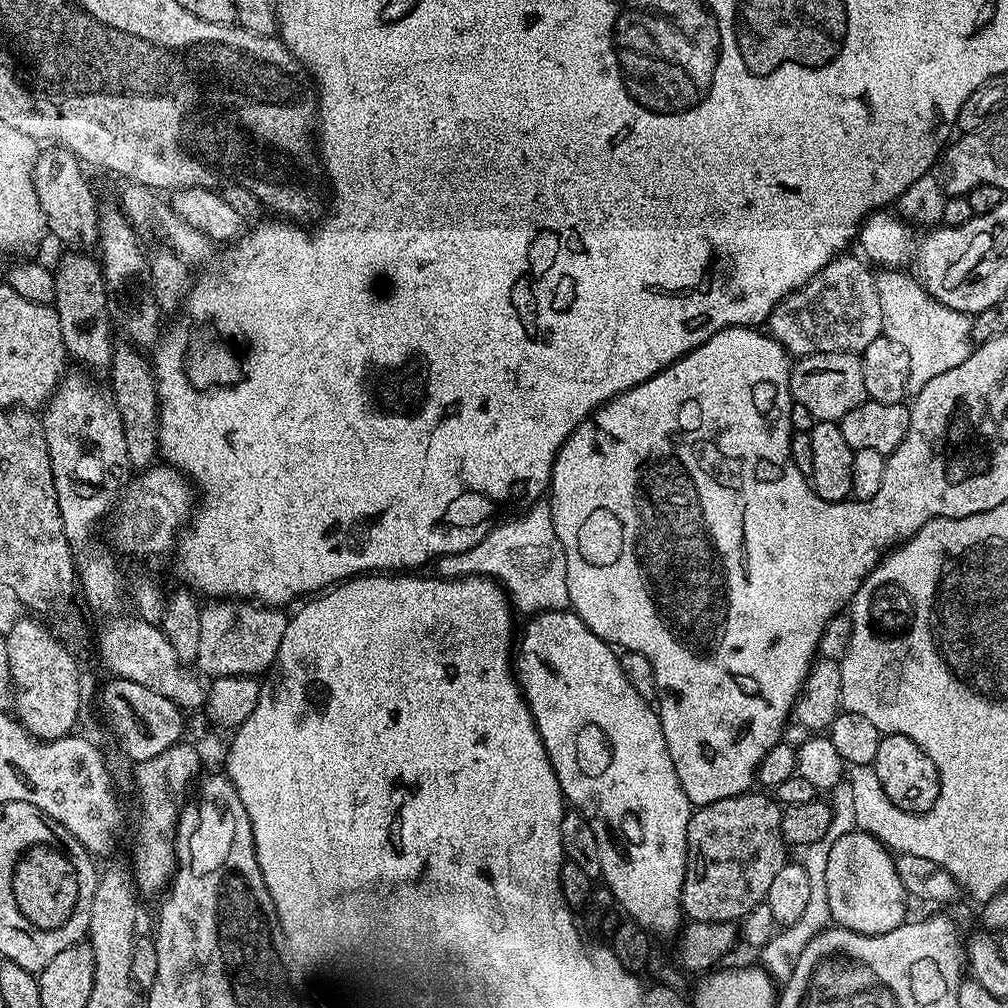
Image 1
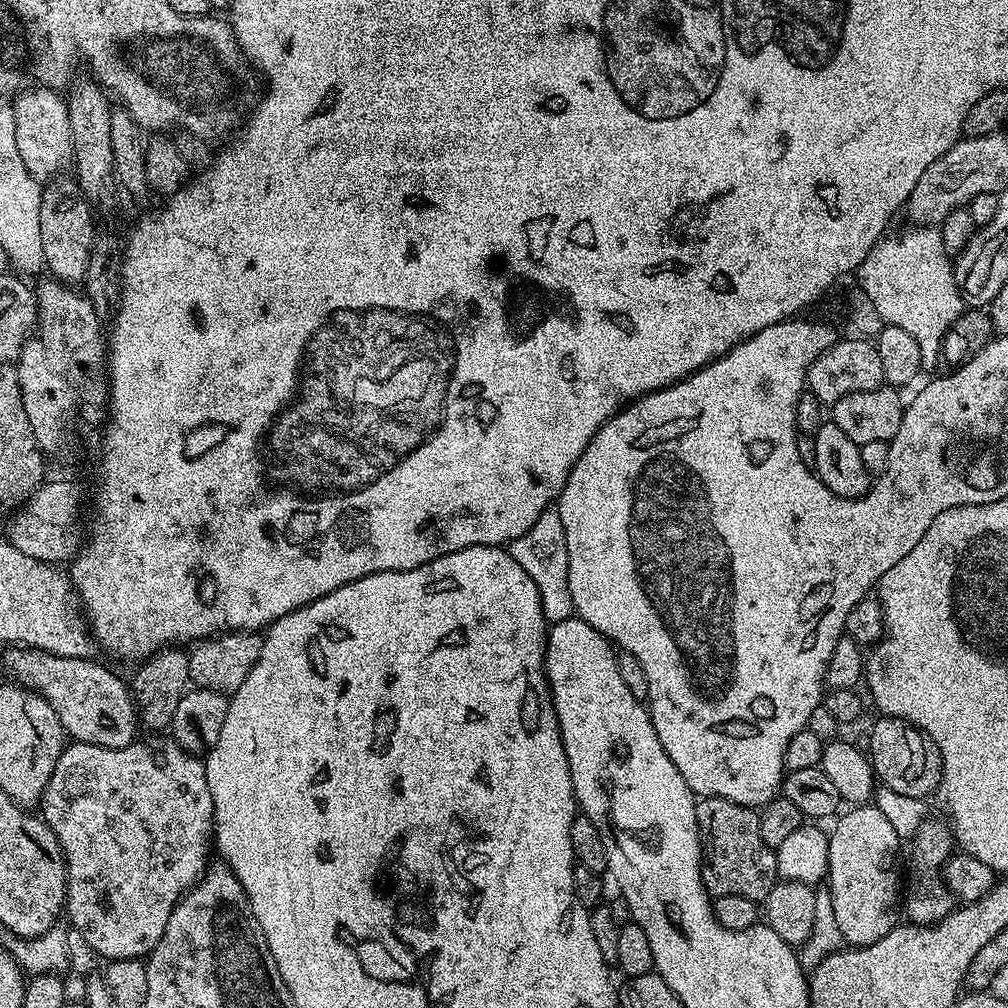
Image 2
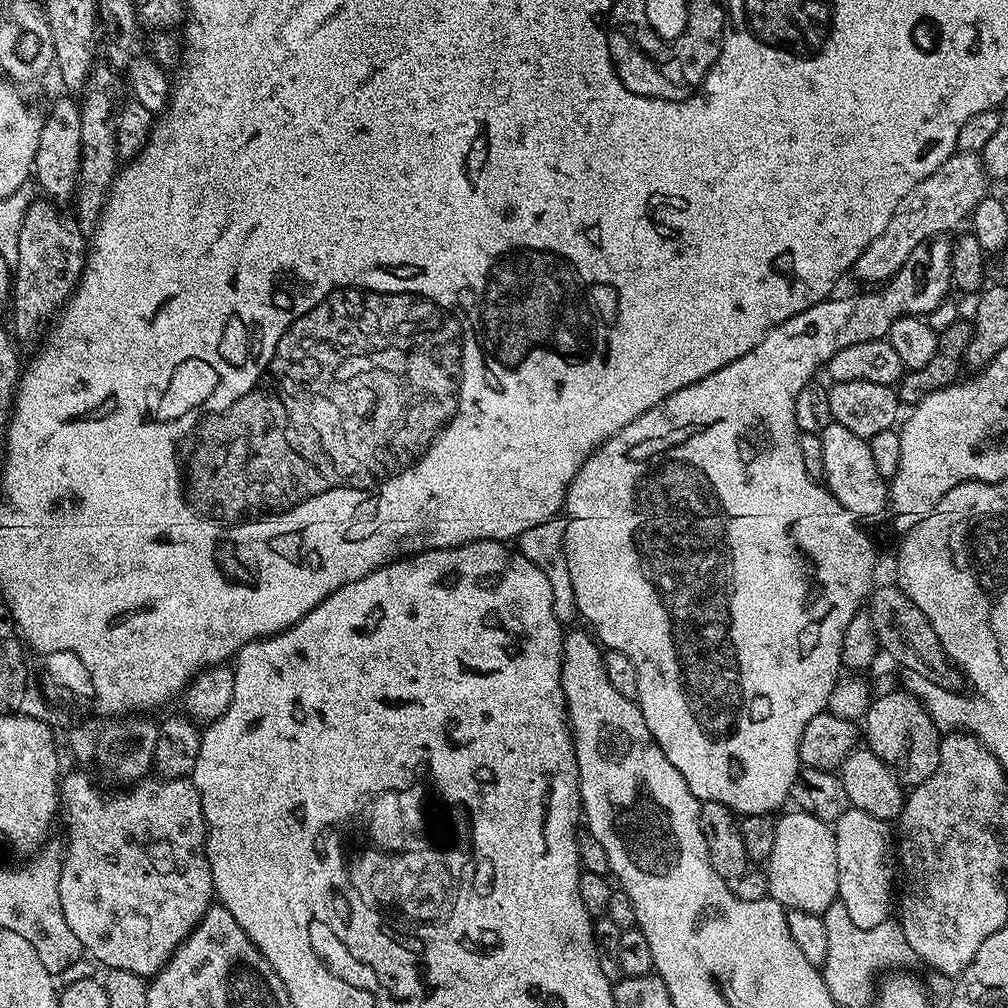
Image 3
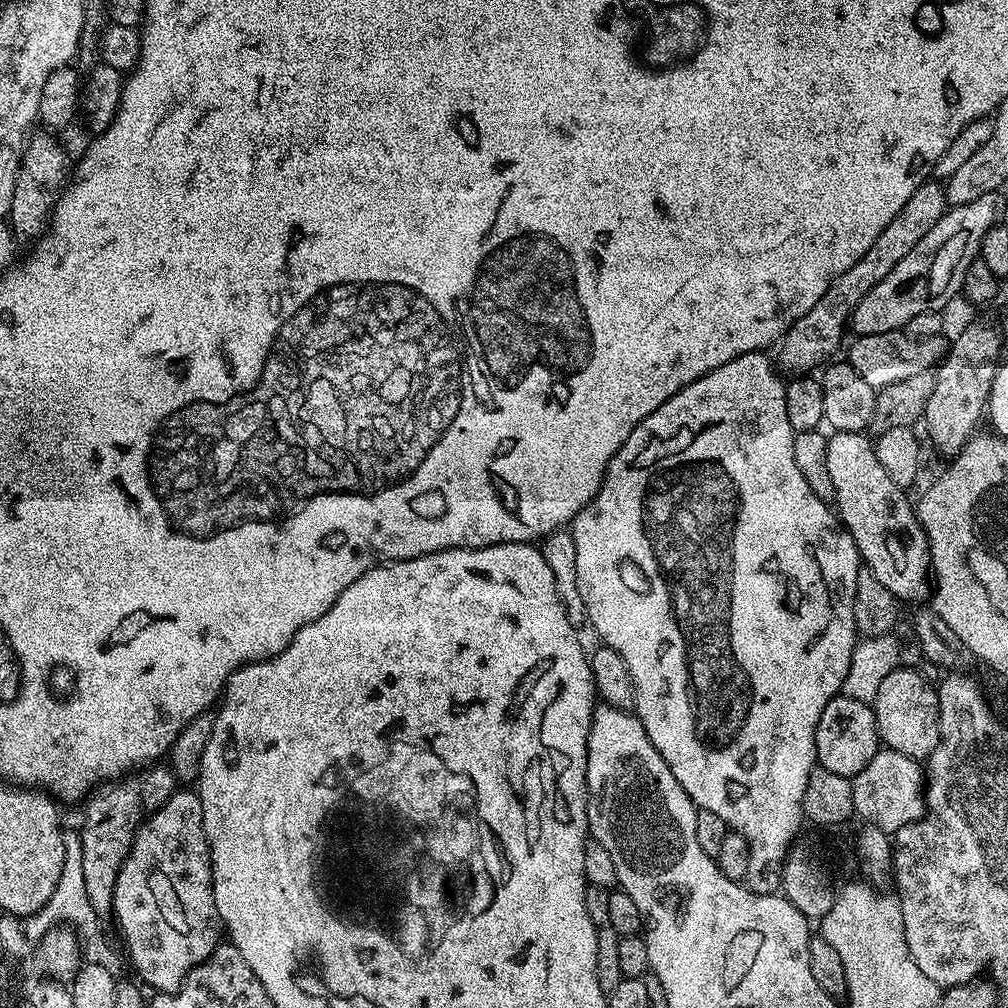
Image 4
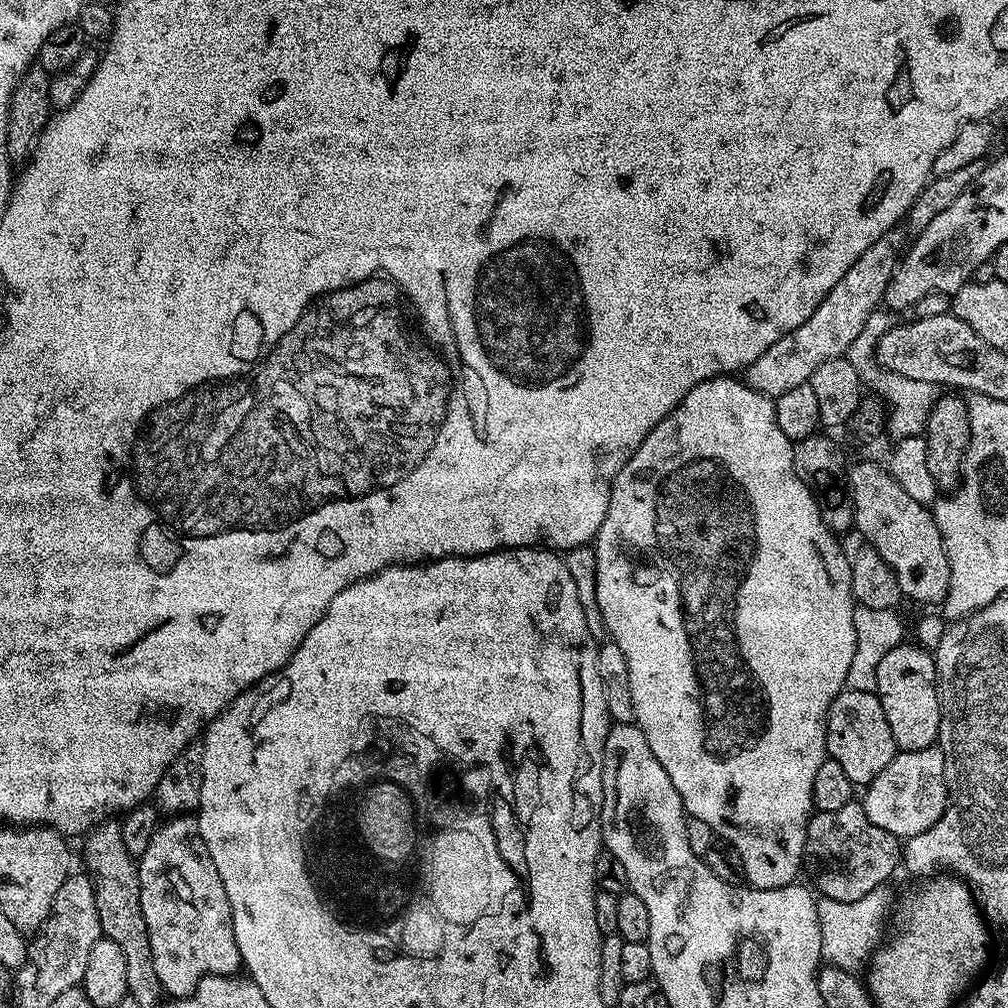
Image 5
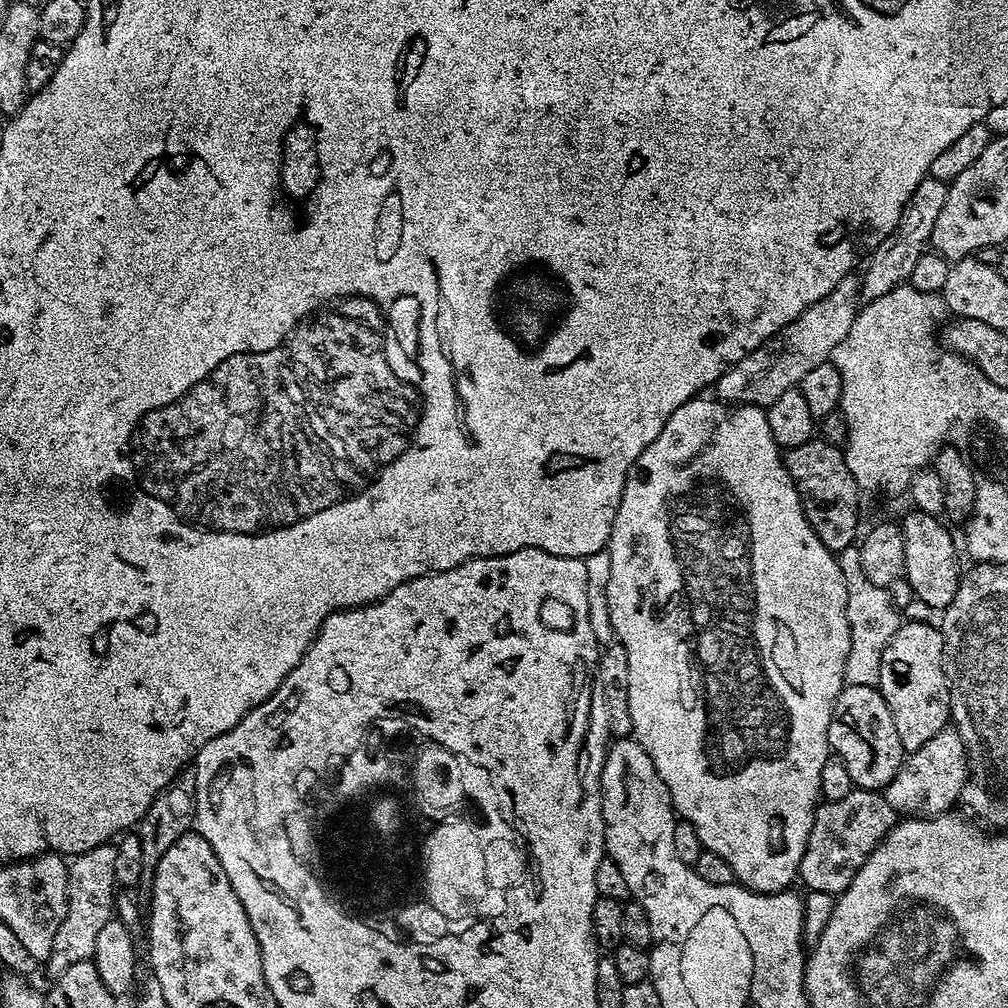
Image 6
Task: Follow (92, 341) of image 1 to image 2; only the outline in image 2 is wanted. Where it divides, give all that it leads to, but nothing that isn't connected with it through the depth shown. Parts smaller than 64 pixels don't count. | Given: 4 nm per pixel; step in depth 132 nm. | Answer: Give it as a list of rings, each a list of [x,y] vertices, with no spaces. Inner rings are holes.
[[[72,178],[64,179],[51,181],[43,189],[40,198],[42,254],[47,271],[55,279],[63,280],[69,286],[76,286],[83,281],[86,274],[92,242],[98,235],[98,228],[92,225],[94,209],[81,192],[79,183]]]

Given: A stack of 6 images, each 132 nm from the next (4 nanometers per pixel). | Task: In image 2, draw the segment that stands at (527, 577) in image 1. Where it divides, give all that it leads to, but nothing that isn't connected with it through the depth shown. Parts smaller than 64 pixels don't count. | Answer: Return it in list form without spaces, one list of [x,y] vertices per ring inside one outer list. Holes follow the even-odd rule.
[[[549,506],[543,514],[522,534],[522,538],[512,541],[510,551],[514,562],[534,578],[534,586],[538,586],[538,594],[542,598],[544,619],[549,625],[563,620],[573,619],[576,607],[570,594],[570,578],[568,577],[568,555],[566,554],[566,526],[562,526],[559,507]]]

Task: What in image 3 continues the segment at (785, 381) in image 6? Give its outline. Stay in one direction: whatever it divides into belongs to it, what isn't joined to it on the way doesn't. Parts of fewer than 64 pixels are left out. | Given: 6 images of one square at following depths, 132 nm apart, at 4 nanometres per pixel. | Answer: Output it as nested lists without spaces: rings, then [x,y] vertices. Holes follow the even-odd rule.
[[[956,152],[946,162],[942,162],[934,174],[922,178],[922,182],[918,182],[918,186],[914,186],[914,190],[910,190],[902,202],[898,202],[898,210],[890,218],[886,230],[882,230],[882,234],[878,234],[878,238],[874,238],[874,242],[862,250],[854,265],[857,278],[865,280],[868,286],[891,280],[919,244],[931,236],[951,233],[951,228],[958,227],[963,220],[965,223],[989,191],[988,184],[990,177],[979,155]]]

